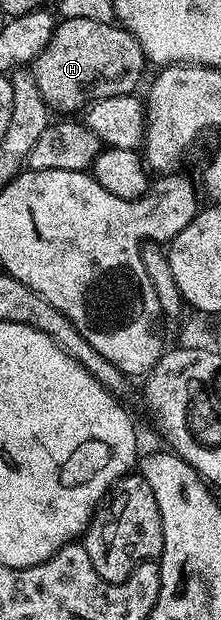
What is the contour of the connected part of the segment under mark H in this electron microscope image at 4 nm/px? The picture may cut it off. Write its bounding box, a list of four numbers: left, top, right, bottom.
[32,19,147,112]

